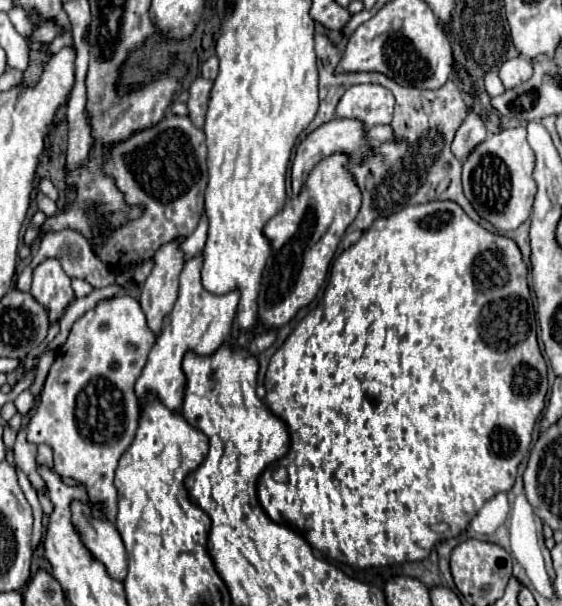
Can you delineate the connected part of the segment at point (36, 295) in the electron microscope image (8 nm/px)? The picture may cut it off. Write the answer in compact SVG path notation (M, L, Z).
M47 259L33 271L33 285L31 295L37 303L43 303L47 307L47 315L51 319L51 325L57 323L65 309L75 301L71 279L65 275L57 259Z

